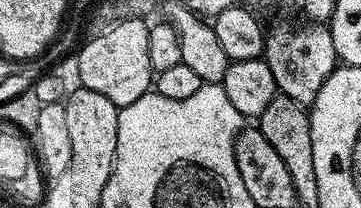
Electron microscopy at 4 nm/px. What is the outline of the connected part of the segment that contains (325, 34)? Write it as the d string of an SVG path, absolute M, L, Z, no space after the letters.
M308 21L303 25L305 27L276 27L273 31L271 28L270 34L264 40L262 57L266 61L266 65L270 65L270 73L274 73L277 92L299 103L310 105L314 101L314 97L318 97L318 89L322 89L322 81L326 81L326 77L330 77L330 73L336 70L338 60L331 30L318 21Z

